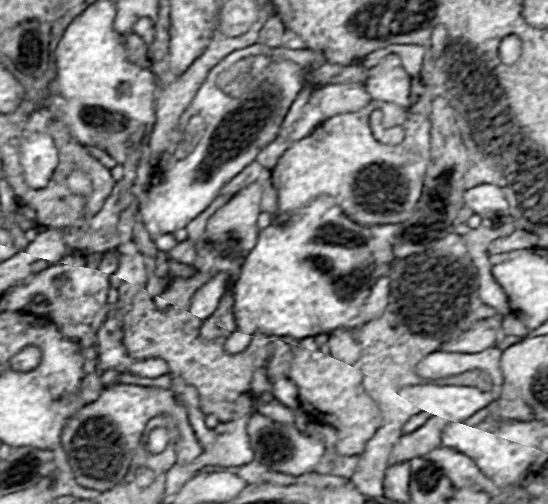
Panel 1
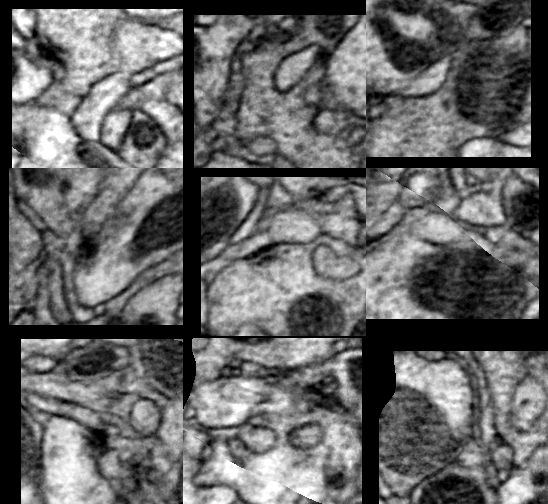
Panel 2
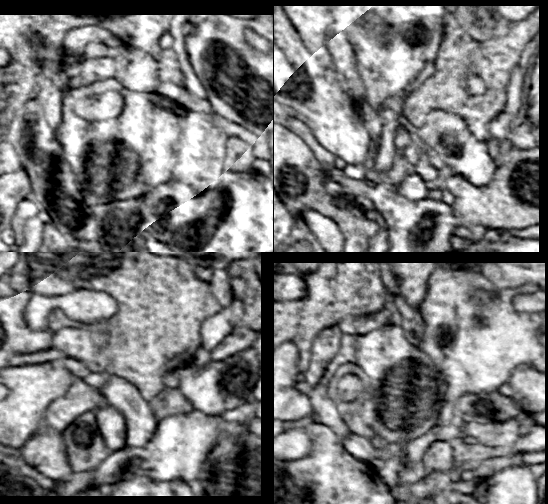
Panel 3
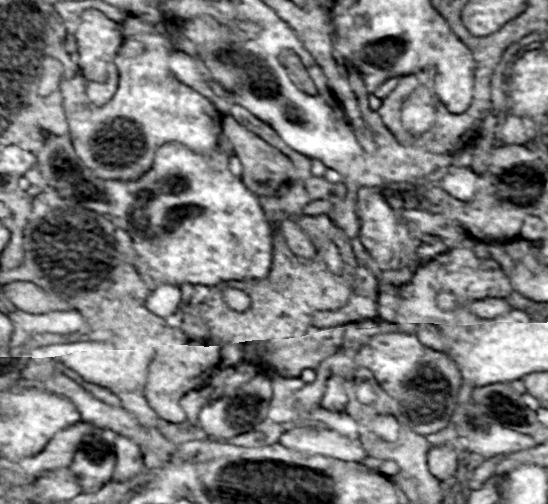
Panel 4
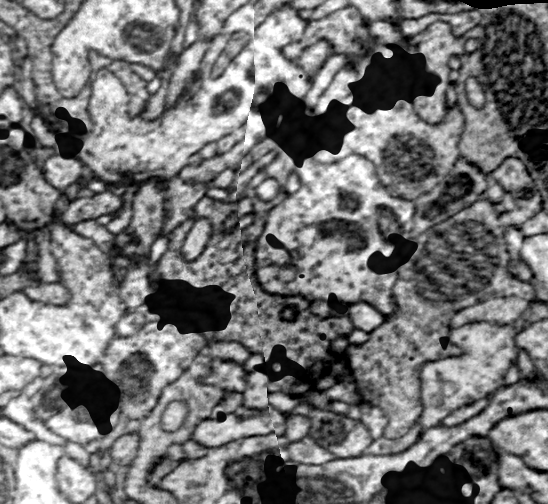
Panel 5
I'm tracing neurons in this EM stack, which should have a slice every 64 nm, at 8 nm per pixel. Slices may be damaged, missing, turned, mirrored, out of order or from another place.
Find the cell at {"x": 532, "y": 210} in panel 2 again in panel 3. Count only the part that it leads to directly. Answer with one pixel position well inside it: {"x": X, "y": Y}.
{"x": 220, "y": 386}

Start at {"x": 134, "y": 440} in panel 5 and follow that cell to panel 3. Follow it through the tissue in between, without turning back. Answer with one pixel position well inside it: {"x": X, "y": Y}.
{"x": 440, "y": 457}

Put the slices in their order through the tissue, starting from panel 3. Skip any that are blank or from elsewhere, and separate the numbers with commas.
3, 2, 1, 4, 5

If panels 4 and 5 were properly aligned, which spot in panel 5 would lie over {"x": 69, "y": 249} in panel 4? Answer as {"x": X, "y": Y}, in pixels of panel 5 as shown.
{"x": 460, "y": 263}

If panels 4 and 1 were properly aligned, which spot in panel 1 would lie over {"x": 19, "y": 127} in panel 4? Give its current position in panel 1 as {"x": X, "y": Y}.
{"x": 474, "y": 165}

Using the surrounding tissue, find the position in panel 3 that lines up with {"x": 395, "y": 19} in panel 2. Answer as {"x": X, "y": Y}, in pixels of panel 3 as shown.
{"x": 206, "y": 204}

